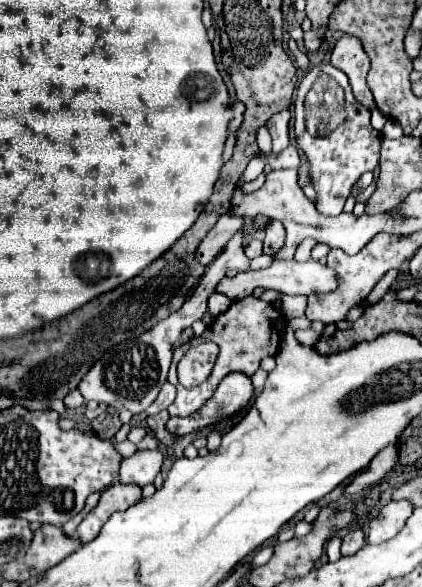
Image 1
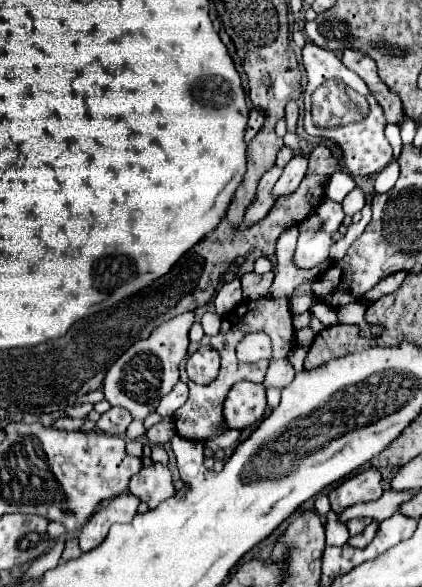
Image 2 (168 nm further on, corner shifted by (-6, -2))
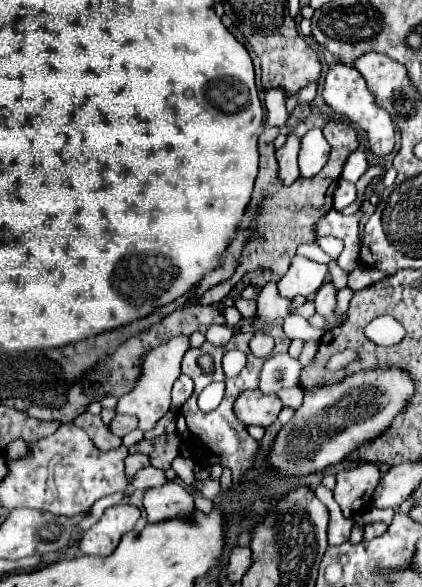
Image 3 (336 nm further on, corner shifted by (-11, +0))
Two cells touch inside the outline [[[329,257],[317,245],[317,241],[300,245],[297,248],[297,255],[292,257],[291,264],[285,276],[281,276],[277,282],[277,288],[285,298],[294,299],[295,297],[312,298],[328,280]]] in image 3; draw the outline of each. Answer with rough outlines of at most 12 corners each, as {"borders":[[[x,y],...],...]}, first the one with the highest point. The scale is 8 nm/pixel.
{"borders":[[[317,241],[300,245],[297,255],[329,265]],[[292,257],[277,288],[285,298],[312,298],[328,265]]]}

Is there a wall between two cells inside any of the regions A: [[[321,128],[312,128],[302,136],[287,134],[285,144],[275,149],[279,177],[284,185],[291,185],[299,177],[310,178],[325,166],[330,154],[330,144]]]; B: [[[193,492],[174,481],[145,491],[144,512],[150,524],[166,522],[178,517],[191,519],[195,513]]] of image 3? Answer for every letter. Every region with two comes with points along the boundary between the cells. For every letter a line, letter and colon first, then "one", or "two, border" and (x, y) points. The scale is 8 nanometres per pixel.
A: two, border (301, 140), (297, 157), (299, 174), (301, 176)
B: one

